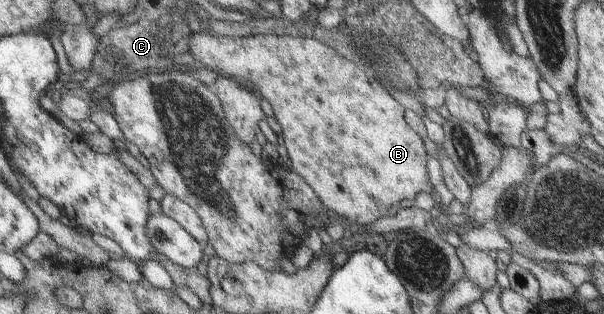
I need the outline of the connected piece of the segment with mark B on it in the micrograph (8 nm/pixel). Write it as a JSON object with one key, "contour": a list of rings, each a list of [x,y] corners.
{"contour":[[[213,33],[209,35],[194,35],[191,41],[188,41],[189,47],[193,47],[193,53],[197,56],[197,61],[200,66],[208,67],[211,70],[222,72],[231,77],[243,77],[260,89],[260,94],[264,96],[275,113],[275,117],[281,121],[282,133],[284,141],[288,148],[290,159],[292,160],[292,168],[297,175],[303,177],[303,181],[312,187],[319,197],[321,203],[325,205],[329,211],[341,215],[347,221],[353,223],[370,224],[375,223],[381,217],[387,217],[389,209],[395,207],[401,201],[414,201],[415,197],[423,191],[423,193],[431,192],[434,189],[431,185],[431,177],[429,176],[429,167],[427,167],[427,153],[423,147],[421,137],[409,127],[405,121],[405,108],[397,100],[395,100],[386,88],[381,87],[381,84],[376,79],[372,79],[369,73],[364,68],[361,68],[353,60],[346,58],[343,54],[337,53],[335,49],[327,43],[317,41],[316,39],[305,39],[303,37],[295,36],[277,36],[271,34],[259,34],[258,36],[217,36]]]}

